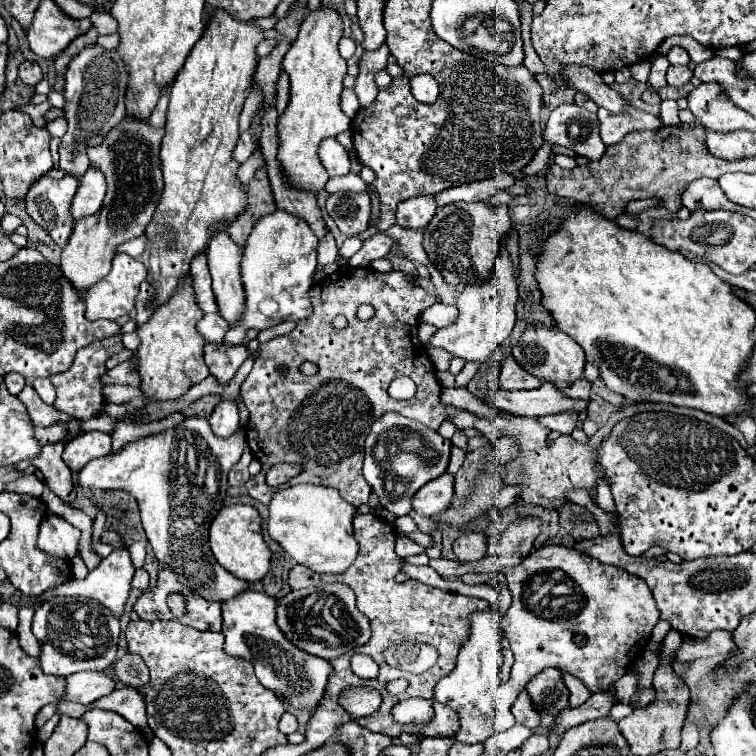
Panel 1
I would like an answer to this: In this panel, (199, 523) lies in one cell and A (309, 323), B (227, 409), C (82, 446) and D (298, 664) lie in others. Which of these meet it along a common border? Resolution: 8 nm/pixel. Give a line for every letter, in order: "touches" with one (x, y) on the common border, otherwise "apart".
A: touches (245, 437)
B: touches (218, 435)
C: touches (94, 459)
D: touches (237, 594)

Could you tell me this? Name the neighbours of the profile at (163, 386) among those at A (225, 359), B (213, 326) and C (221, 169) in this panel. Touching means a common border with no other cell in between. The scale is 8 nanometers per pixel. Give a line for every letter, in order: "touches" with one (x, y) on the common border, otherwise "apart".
A: touches (204, 359)
B: touches (198, 329)
C: touches (174, 291)

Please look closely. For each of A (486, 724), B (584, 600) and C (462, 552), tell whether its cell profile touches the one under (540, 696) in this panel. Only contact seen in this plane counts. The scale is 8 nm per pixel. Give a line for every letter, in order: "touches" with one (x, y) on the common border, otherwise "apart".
A: apart
B: touches (542, 669)
C: apart

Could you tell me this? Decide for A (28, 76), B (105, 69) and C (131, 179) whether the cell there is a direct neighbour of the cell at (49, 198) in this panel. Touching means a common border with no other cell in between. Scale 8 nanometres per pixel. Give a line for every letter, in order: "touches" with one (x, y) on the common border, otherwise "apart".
A: apart
B: touches (72, 175)
C: touches (70, 234)

